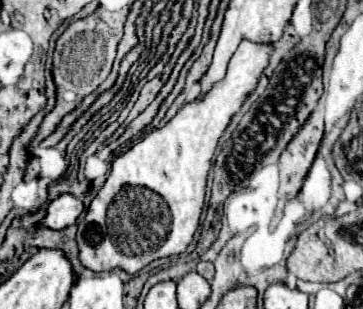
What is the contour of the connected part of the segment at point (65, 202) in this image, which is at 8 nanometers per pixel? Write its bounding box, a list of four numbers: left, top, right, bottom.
[42,195,84,229]

